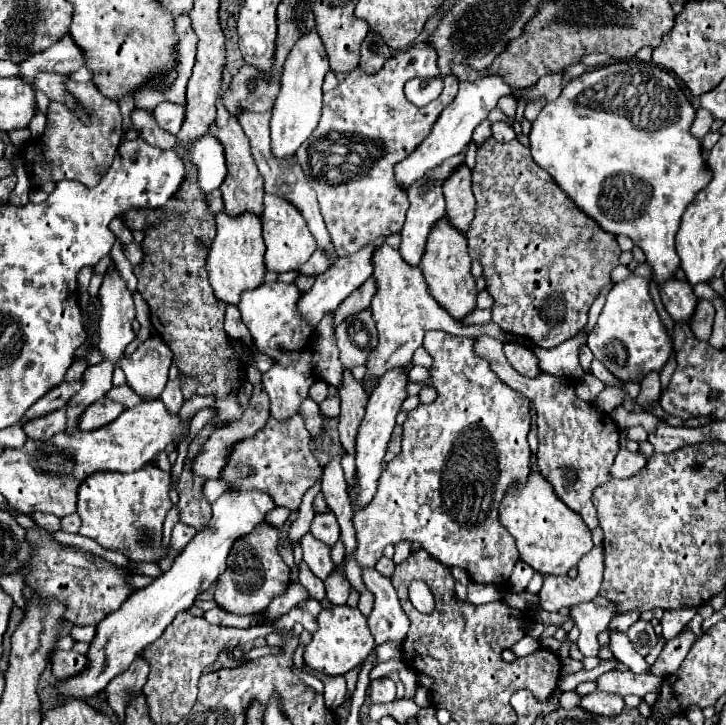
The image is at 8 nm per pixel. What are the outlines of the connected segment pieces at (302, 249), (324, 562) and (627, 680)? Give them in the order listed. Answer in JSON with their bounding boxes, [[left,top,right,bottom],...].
[[261,193,317,273],[301,533,335,579],[597,671,661,697]]

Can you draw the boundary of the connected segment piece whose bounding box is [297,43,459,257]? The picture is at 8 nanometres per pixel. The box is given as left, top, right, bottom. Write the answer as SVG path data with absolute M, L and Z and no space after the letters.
M417 43L405 51L399 51L375 75L363 73L361 69L351 71L343 83L323 95L323 115L319 119L319 125L311 133L311 137L297 149L297 161L309 185L317 191L321 213L331 235L331 243L339 257L355 253L357 249L367 245L371 237L389 237L401 231L403 227L405 213L409 209L409 199L407 189L397 183L393 169L399 161L409 157L417 149L417 145L427 137L441 111L455 99L459 83L455 75L443 77L445 87L439 99L431 101L427 107L417 107L409 103L403 93L405 81L413 77L439 77L439 69L435 65L435 51L427 43Z

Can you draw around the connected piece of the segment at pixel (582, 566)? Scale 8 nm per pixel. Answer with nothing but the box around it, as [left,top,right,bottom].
[539,547,603,613]

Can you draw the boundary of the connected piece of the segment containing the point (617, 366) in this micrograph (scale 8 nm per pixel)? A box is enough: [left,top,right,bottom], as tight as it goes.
[587,275,673,383]

